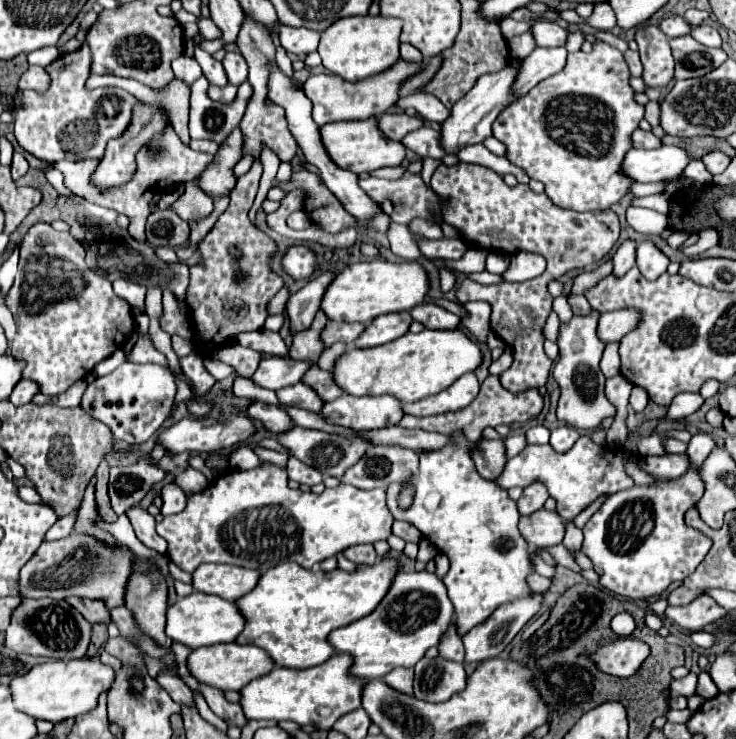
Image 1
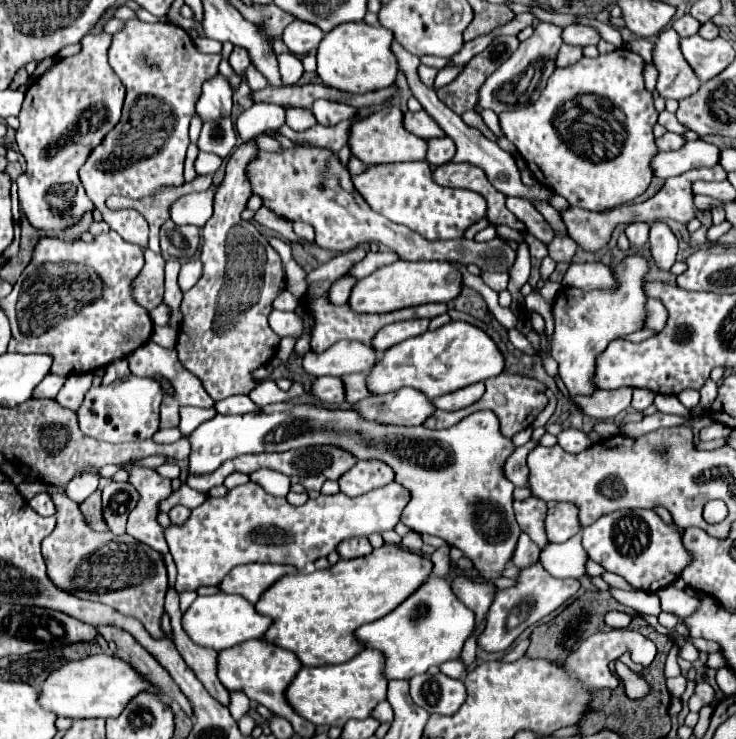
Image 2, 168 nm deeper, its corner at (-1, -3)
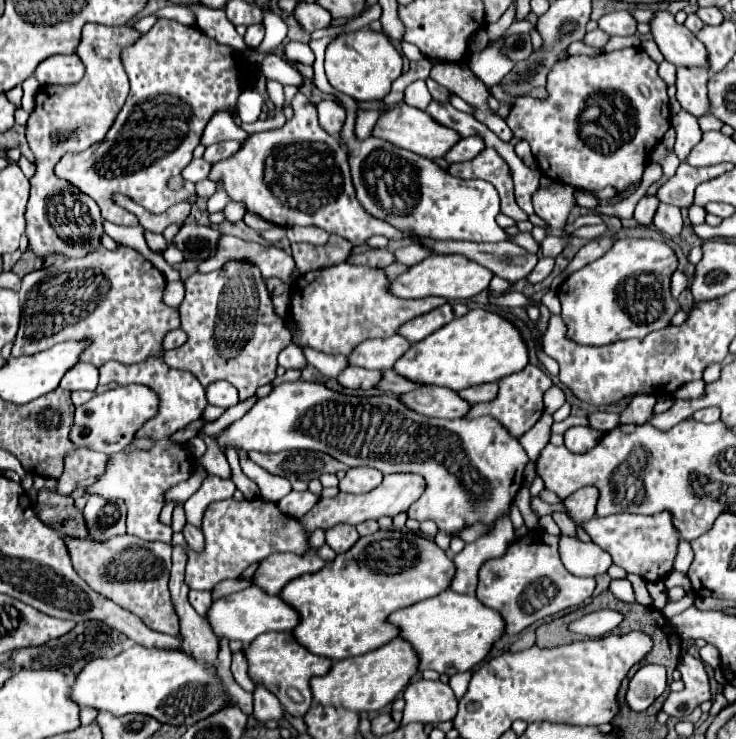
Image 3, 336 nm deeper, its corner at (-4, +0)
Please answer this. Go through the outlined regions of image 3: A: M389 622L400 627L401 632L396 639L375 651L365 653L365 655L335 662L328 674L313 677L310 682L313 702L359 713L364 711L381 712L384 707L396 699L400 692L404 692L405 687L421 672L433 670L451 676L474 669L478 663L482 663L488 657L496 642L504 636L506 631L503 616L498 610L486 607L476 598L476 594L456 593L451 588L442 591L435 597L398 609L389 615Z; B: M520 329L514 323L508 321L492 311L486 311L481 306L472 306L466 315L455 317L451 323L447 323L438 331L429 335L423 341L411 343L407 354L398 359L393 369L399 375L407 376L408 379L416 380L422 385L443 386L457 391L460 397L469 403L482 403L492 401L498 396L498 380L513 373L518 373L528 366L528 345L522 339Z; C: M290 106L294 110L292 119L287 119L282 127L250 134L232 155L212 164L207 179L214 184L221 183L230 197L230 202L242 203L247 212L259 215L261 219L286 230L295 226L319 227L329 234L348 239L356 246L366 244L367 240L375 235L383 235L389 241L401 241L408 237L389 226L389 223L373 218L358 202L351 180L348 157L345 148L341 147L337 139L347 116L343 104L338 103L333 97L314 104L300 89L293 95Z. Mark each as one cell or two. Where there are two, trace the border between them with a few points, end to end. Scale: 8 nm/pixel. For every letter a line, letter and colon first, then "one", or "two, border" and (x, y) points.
A: two, border (399, 636), (405, 638), (415, 648), (419, 657), (418, 670), (420, 672)
B: two, border (496, 382), (472, 384), (457, 391)
C: two, border (316, 104), (319, 124), (329, 134), (336, 136)

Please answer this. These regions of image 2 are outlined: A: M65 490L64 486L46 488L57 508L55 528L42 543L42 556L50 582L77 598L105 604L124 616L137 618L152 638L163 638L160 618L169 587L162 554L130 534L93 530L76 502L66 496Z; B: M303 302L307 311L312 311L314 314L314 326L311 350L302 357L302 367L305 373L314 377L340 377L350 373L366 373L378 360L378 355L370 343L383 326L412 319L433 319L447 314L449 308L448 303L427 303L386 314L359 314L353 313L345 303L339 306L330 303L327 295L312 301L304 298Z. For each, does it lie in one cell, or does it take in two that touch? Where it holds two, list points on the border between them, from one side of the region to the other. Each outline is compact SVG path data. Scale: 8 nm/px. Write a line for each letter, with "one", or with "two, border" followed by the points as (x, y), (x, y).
A: one
B: two, border (369, 345), (352, 339), (340, 339), (323, 351), (310, 350)

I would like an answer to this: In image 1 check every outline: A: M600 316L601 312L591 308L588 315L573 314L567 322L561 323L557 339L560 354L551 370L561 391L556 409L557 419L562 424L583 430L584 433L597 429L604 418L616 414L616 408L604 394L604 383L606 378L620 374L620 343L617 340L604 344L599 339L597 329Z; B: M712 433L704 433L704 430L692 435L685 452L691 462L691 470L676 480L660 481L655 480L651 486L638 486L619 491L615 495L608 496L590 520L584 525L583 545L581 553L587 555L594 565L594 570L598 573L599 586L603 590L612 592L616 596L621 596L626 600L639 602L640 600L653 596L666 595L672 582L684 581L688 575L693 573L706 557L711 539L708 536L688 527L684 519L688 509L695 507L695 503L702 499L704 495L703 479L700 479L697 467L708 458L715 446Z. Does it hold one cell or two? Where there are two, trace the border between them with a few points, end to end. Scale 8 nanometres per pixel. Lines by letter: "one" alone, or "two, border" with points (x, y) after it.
A: two, border (605, 344), (598, 365), (606, 377)
B: one

